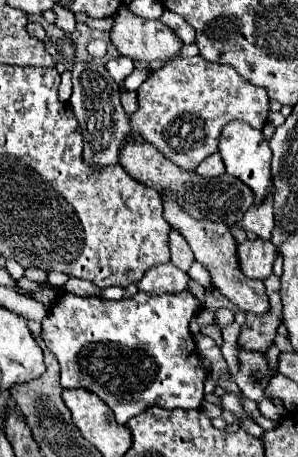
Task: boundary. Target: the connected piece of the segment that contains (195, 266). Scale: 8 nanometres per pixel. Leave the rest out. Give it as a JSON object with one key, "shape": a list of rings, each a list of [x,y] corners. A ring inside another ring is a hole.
{"shape":[[[196,260],[192,262],[192,266],[190,266],[188,274],[190,274],[198,284],[202,284],[202,286],[208,286],[208,284],[210,284],[210,274],[208,274],[208,272],[206,272],[206,268],[204,268],[202,264],[198,264]]]}

